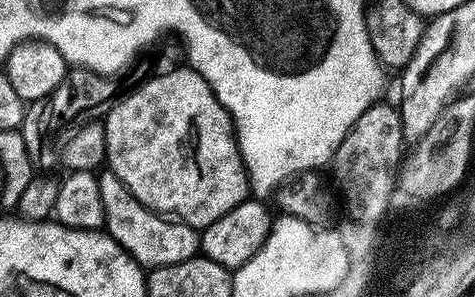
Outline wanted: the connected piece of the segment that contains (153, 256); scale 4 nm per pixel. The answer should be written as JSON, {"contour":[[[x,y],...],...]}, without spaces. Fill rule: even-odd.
{"contour":[[[109,168],[98,174],[100,184],[100,201],[104,204],[104,230],[109,234],[132,260],[143,268],[180,264],[195,257],[200,250],[200,234],[186,222],[171,220],[155,211],[149,210]]]}

